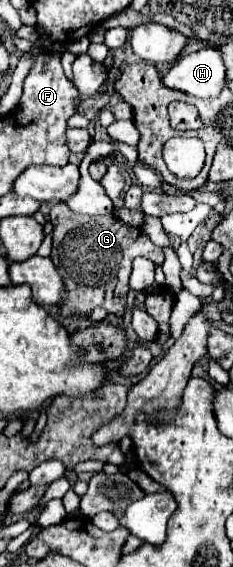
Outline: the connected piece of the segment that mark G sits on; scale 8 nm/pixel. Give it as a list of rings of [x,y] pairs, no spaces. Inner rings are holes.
[[[55,205],[51,207],[49,221],[53,223],[51,261],[63,277],[69,297],[61,305],[61,315],[89,317],[95,307],[103,307],[107,313],[123,317],[133,263],[131,259],[143,255],[149,259],[157,259],[157,265],[163,265],[163,249],[153,245],[143,231],[123,225],[113,215],[75,215],[69,211],[67,205]]]

